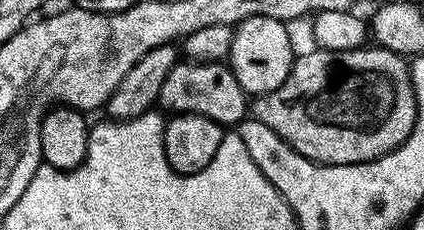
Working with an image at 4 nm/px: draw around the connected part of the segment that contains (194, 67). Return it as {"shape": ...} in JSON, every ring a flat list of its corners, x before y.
{"shape":[[178,60,159,90,157,105,169,115,190,113,205,116,224,127,236,127,247,117,246,91,228,64,219,61]]}

